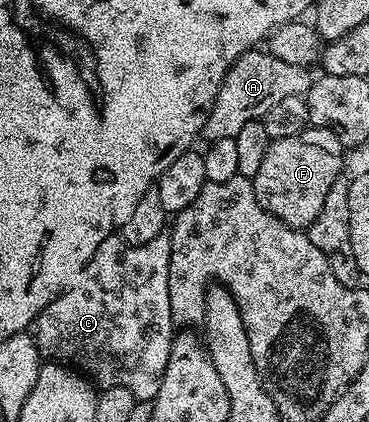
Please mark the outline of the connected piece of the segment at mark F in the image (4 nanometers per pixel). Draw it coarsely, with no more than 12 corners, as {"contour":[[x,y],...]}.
{"contour":[[330,130],[272,139],[252,178],[271,216],[305,230],[342,177]]}

